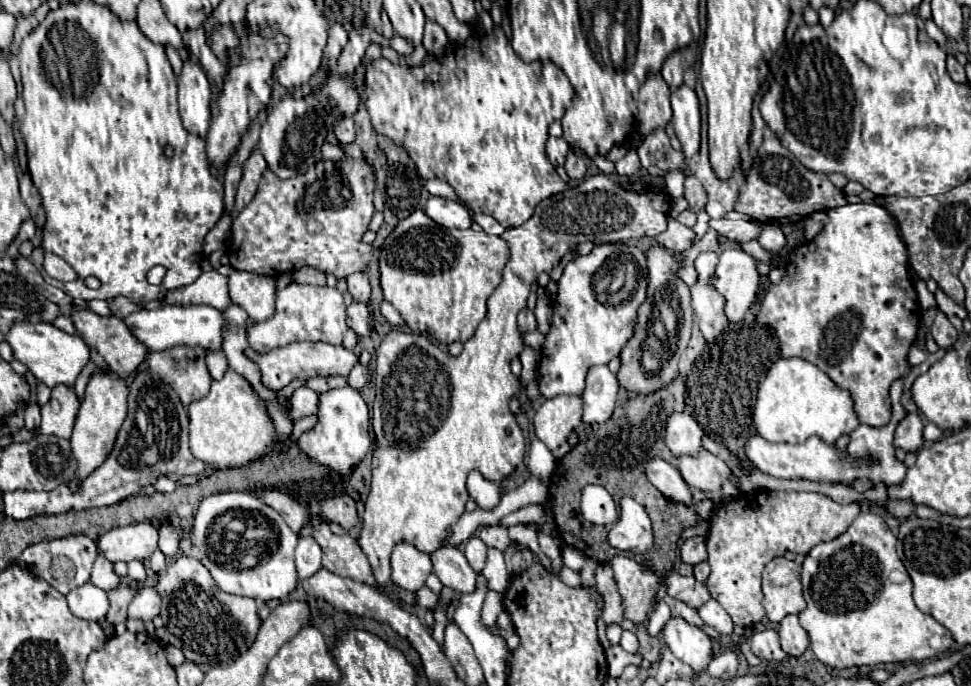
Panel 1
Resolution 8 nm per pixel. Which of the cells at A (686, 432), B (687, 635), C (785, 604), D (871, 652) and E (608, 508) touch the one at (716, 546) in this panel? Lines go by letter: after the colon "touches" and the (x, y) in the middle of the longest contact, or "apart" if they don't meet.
A: apart
B: apart
C: touches (761, 582)
D: touches (833, 538)
E: apart

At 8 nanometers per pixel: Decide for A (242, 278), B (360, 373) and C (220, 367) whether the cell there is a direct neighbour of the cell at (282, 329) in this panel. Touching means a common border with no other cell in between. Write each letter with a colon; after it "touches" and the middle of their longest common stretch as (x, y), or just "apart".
A: touches (274, 311)
B: apart
C: apart

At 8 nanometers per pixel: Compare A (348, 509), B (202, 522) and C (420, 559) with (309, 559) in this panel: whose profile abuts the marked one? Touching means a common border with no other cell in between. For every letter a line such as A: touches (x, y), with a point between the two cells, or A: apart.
A: apart
B: touches (294, 559)
C: apart

